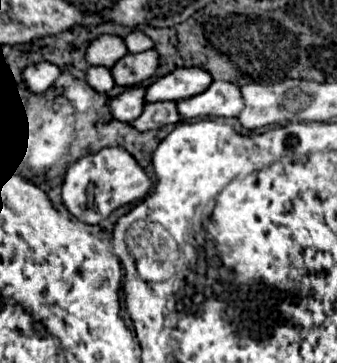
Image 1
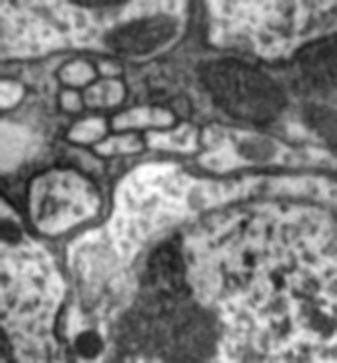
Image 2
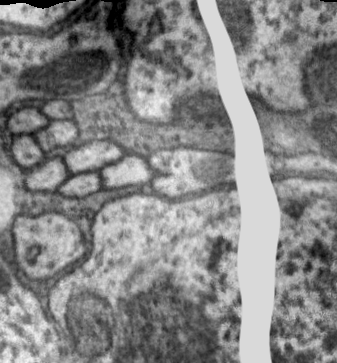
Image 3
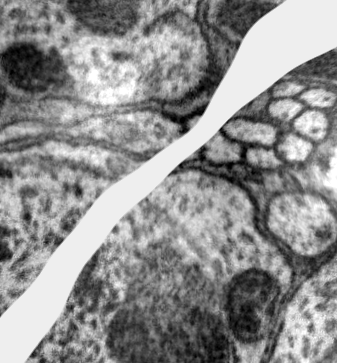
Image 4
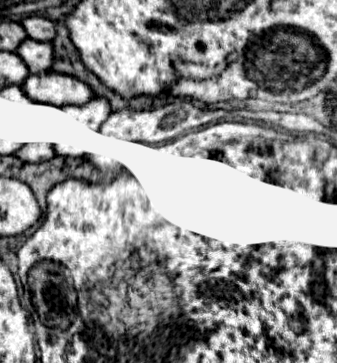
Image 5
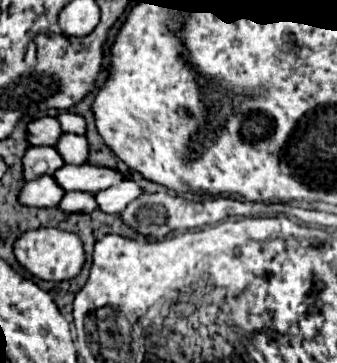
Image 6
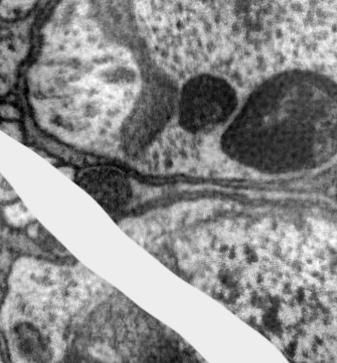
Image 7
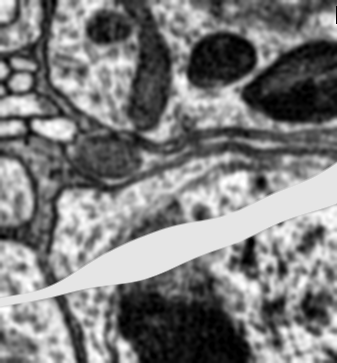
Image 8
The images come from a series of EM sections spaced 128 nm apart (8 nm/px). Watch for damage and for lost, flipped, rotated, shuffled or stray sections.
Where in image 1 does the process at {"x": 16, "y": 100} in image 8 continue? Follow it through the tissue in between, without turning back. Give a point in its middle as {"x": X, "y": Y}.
{"x": 180, "y": 84}

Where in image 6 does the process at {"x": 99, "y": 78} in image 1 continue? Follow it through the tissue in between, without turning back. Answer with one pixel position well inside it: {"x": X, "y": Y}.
{"x": 38, "y": 160}

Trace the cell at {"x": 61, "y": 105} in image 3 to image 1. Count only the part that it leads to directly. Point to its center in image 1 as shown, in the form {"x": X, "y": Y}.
{"x": 137, "y": 42}

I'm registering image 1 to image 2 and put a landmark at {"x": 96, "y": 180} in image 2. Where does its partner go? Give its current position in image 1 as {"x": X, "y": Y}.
{"x": 124, "y": 160}

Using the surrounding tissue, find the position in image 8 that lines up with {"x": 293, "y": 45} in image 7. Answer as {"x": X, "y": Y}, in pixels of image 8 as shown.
{"x": 312, "y": 10}

